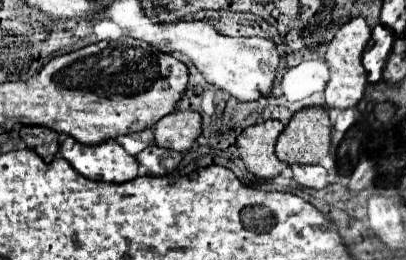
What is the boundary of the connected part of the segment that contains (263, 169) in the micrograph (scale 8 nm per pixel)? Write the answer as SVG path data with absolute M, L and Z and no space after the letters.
M268 119L264 123L246 127L238 141L236 147L240 151L240 159L244 161L246 169L260 177L260 179L272 179L280 175L280 171L286 167L286 163L278 161L274 147L276 139L282 133L284 125L276 119Z

